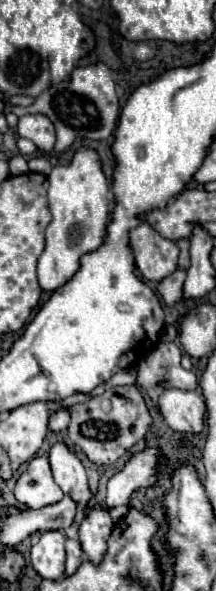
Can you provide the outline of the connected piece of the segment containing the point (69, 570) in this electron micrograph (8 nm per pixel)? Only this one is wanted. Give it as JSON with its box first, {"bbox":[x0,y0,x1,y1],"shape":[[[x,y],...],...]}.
{"bbox":[66,539,84,575],"shape":[[[68,539],[66,541],[66,575],[72,575],[78,569],[82,557],[84,557],[84,551],[80,547],[80,541]]]}

